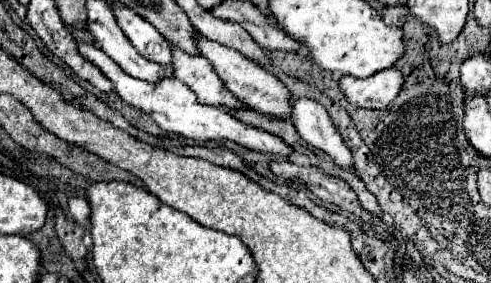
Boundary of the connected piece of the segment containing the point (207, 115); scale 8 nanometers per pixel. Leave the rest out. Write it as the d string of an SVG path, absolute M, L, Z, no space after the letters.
M81 43L79 45L79 51L83 53L83 57L87 57L91 63L95 63L115 85L115 93L129 105L135 105L139 109L143 109L147 115L151 115L151 119L165 131L173 131L173 133L179 133L183 137L189 137L189 139L195 139L195 141L223 141L223 139L229 139L229 141L235 141L237 145L241 147L247 147L251 151L257 151L257 153L267 153L267 155L275 155L275 157L285 157L289 159L293 155L293 147L289 147L281 137L277 135L271 135L263 129L257 129L257 127L251 127L251 125L245 125L243 121L235 119L231 113L227 113L225 109L217 109L217 107L207 107L207 105L201 105L197 103L197 97L195 93L183 85L179 79L161 79L161 83L157 85L151 85L151 83L145 83L141 79L135 79L131 75L127 75L115 61L111 61L101 49L97 49L95 45L87 45L87 43Z

